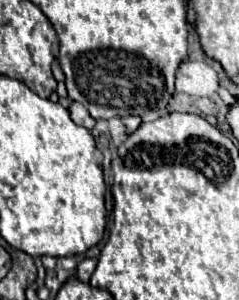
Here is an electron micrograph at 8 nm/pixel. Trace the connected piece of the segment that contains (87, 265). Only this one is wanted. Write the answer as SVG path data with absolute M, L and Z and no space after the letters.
M85 258L83 262L79 262L79 266L77 266L77 280L81 280L81 282L89 282L89 278L91 278L91 274L93 274L93 270L95 270L95 258Z

